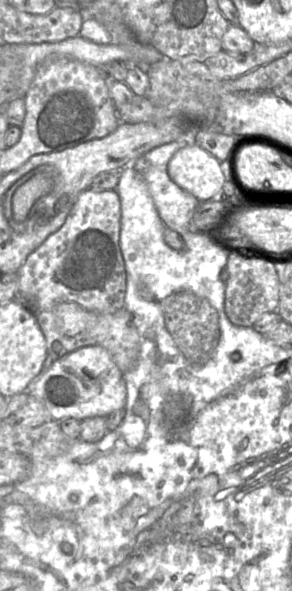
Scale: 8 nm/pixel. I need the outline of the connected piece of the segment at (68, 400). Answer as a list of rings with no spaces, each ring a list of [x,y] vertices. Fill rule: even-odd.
[[[99,345],[87,346],[56,359],[47,371],[34,379],[27,393],[39,399],[48,409],[52,420],[107,417],[126,406],[127,389],[124,374],[109,352]]]

